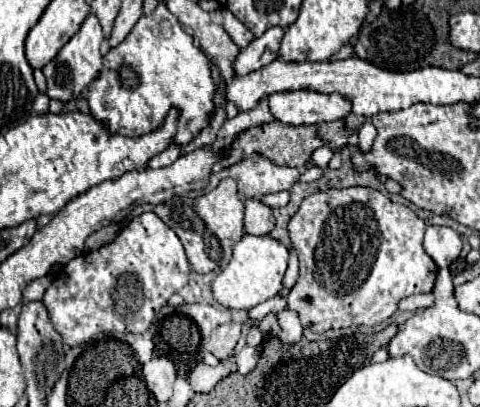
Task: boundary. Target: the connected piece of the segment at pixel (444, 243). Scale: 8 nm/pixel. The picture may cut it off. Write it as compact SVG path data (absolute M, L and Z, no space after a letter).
M429 226L423 246L439 268L449 268L459 258L463 240L461 234L449 226Z

